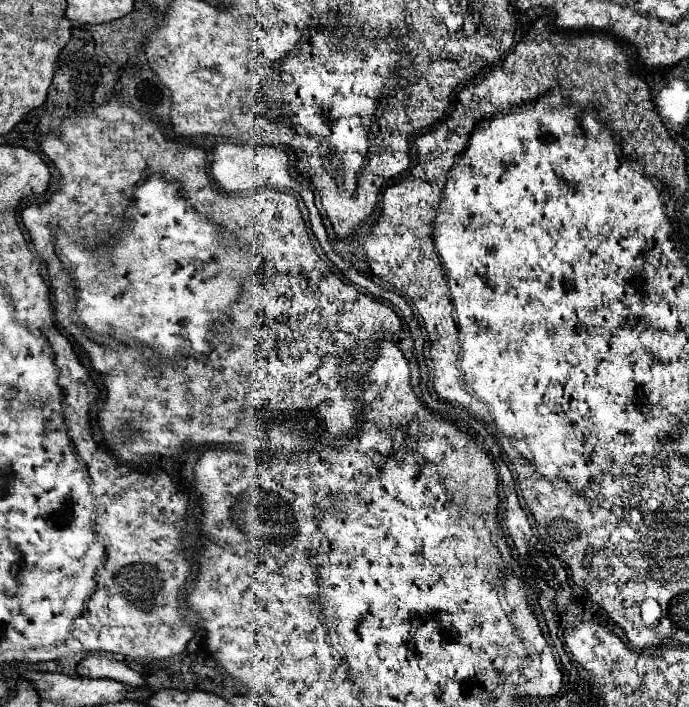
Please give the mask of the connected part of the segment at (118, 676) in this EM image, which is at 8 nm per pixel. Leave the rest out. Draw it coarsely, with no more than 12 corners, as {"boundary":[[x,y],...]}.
{"boundary":[[101,654],[83,658],[83,678],[111,678],[131,688],[145,686],[127,664]]}

